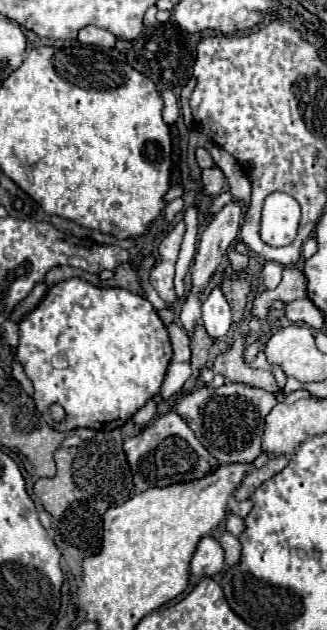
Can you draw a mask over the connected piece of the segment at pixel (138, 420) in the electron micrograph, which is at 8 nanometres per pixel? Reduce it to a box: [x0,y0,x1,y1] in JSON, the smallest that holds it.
[132,400,157,426]

